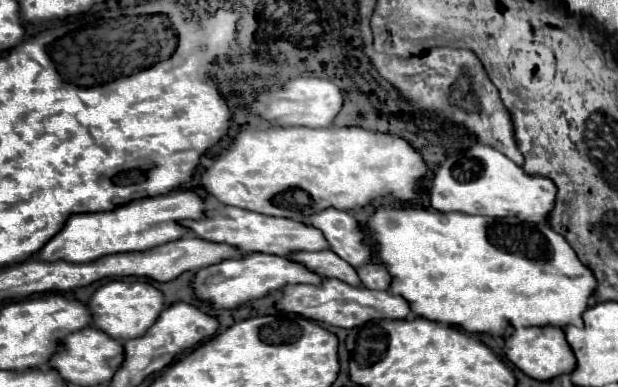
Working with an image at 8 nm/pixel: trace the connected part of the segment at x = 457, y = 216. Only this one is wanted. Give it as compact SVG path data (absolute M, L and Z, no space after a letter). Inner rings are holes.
M378 208L368 222L368 228L372 230L372 236L378 242L378 256L386 264L386 268L392 276L390 292L406 298L416 316L422 316L432 322L448 324L448 326L460 326L470 334L510 336L514 332L512 320L518 320L518 324L522 324L522 326L558 326L558 328L566 328L570 324L582 326L582 314L588 308L588 300L598 284L592 270L586 268L578 260L574 248L566 242L566 238L562 234L554 232L546 222L530 224L530 222L522 222L520 218L486 218L486 216L472 216L472 214L462 214L462 212L446 212L444 214L444 212L430 212L430 210L422 210L422 208Z

